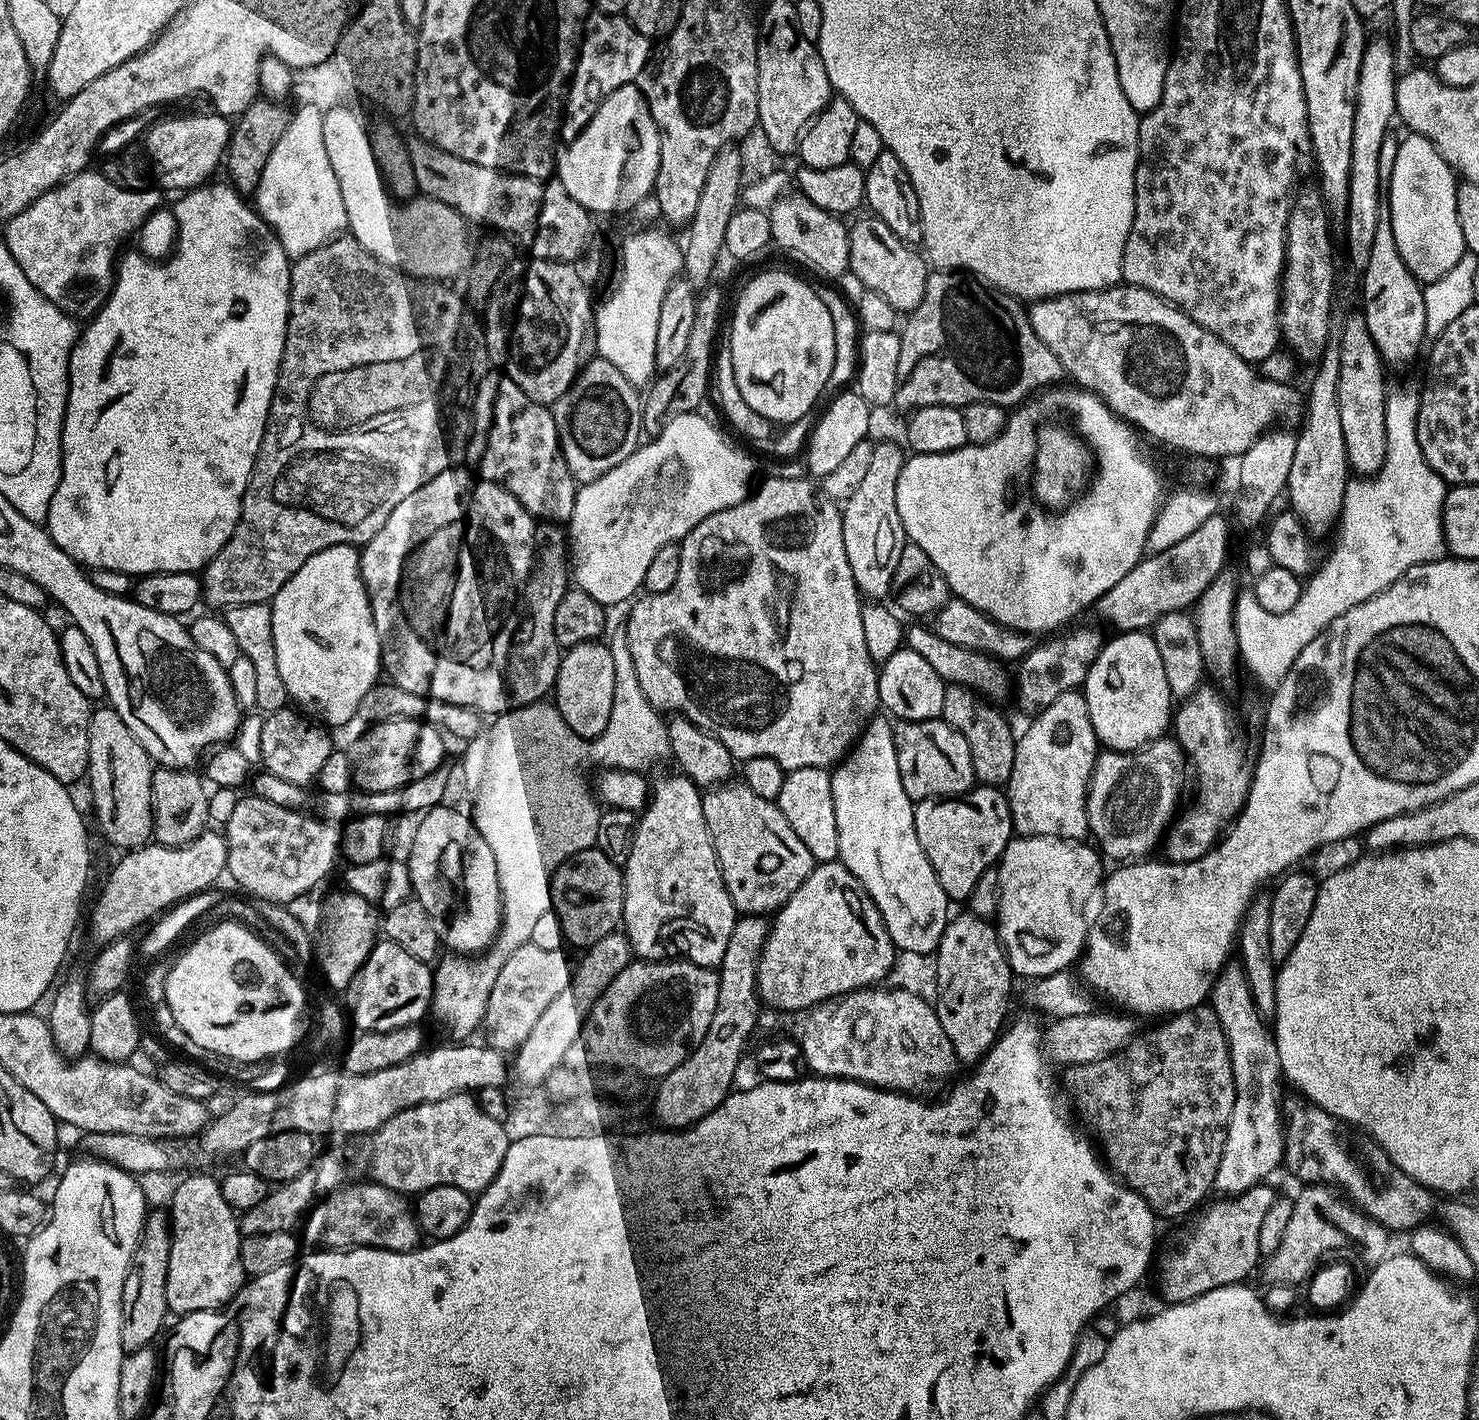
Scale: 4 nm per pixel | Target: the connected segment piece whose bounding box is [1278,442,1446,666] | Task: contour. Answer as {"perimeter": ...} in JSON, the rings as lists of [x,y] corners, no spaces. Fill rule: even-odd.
{"perimeter":[[[1414,442],[1388,443],[1386,458],[1380,472],[1371,478],[1349,479],[1344,505],[1340,511],[1338,531],[1335,533],[1336,545],[1333,546],[1328,561],[1321,568],[1319,565],[1307,577],[1306,583],[1300,589],[1300,597],[1294,610],[1278,614],[1278,666],[1294,666],[1294,658],[1298,658],[1298,654],[1306,650],[1306,646],[1310,646],[1314,638],[1318,638],[1318,634],[1325,632],[1330,622],[1334,622],[1334,618],[1342,618],[1346,610],[1354,610],[1354,606],[1374,598],[1382,590],[1399,582],[1406,573],[1412,568],[1417,568],[1419,564],[1445,559],[1442,526],[1445,491],[1446,482],[1426,462],[1422,446]]]}

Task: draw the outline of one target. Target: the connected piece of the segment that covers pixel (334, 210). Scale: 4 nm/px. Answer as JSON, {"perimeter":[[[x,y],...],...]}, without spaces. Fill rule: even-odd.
{"perimeter":[[[302,105],[289,115],[286,131],[282,133],[282,138],[278,138],[278,142],[274,142],[274,150],[270,150],[270,158],[266,158],[266,170],[262,170],[260,185],[254,193],[256,211],[272,227],[289,258],[305,256],[310,254],[310,250],[318,250],[318,246],[326,246],[348,226],[346,206],[342,206],[342,190],[338,190],[338,178],[334,178],[330,157],[326,155],[326,145],[322,142],[324,114],[323,108]]]}

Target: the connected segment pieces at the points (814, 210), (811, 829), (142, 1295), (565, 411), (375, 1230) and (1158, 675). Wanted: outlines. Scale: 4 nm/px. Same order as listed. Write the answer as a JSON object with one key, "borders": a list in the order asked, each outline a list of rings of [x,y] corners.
{"borders":[[[[785,194],[778,197],[772,207],[767,209],[770,230],[775,247],[785,248],[804,268],[809,268],[816,276],[825,276],[832,282],[835,276],[848,272],[850,244],[849,225],[839,216],[832,216],[826,210],[814,206],[805,196]]],[[[806,766],[787,773],[782,782],[782,792],[775,803],[782,810],[790,830],[806,842],[806,850],[818,862],[832,862],[840,855],[838,850],[838,826],[834,822],[834,798],[832,797],[832,772],[827,768]]],[[[149,1211],[144,1217],[144,1228],[140,1232],[140,1241],[136,1247],[134,1257],[134,1284],[136,1288],[129,1287],[124,1293],[124,1321],[122,1322],[122,1346],[125,1353],[133,1352],[139,1348],[147,1348],[153,1343],[152,1339],[160,1332],[164,1319],[170,1316],[166,1302],[166,1270],[170,1266],[170,1246],[172,1245],[172,1225],[167,1211]]],[[[593,358],[578,373],[570,390],[566,390],[566,394],[551,405],[560,449],[577,485],[583,486],[602,478],[614,470],[614,466],[626,462],[626,458],[630,458],[630,454],[640,447],[642,396],[636,392],[639,392],[637,385],[629,382],[618,366]]],[[[375,1182],[345,1183],[329,1196],[316,1201],[302,1220],[304,1236],[324,1250],[381,1248],[391,1252],[410,1252],[421,1243],[413,1205],[401,1193]]],[[[1122,632],[1112,637],[1101,648],[1098,658],[1094,658],[1094,662],[1088,668],[1088,673],[1082,685],[1082,691],[1086,698],[1086,710],[1090,710],[1090,722],[1094,726],[1094,734],[1097,741],[1105,749],[1114,752],[1137,752],[1140,748],[1145,748],[1150,742],[1161,739],[1169,731],[1174,715],[1174,697],[1170,690],[1170,682],[1166,682],[1166,669],[1162,667],[1162,657],[1158,655],[1158,646],[1154,642],[1154,638],[1147,632]]]]}

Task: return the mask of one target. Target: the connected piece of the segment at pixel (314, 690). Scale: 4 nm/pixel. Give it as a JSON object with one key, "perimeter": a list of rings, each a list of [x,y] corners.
{"perimeter":[[[339,544],[338,546],[330,546],[310,558],[306,558],[306,562],[302,562],[302,566],[298,566],[298,570],[285,582],[282,590],[278,590],[278,594],[273,596],[270,601],[272,605],[272,629],[274,630],[274,654],[278,654],[278,674],[282,674],[282,682],[286,686],[289,697],[293,701],[297,700],[295,703],[309,717],[315,718],[324,726],[329,726],[328,724],[344,724],[351,716],[355,717],[359,713],[362,698],[366,698],[368,691],[376,685],[382,676],[378,630],[374,626],[374,614],[368,601],[368,591],[360,573],[360,553],[361,549],[355,544]]]}

